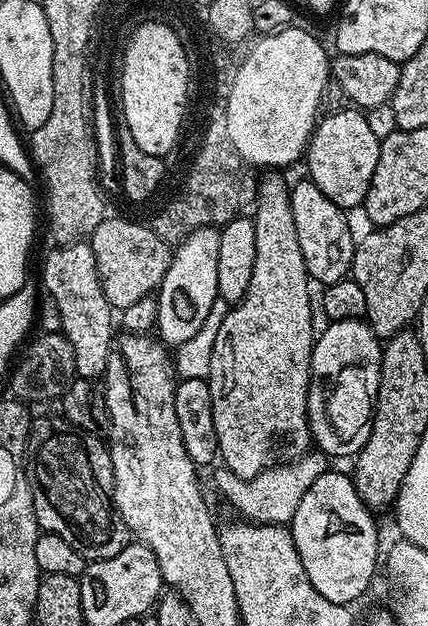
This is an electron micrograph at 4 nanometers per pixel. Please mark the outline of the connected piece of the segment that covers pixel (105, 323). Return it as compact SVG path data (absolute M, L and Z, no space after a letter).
M83 239L63 243L55 248L59 249L53 250L43 261L42 288L56 300L60 311L60 330L69 339L69 347L73 347L76 374L83 379L102 378L107 371L109 355L113 351L113 310L105 299L105 291L99 282L95 256L90 244Z

